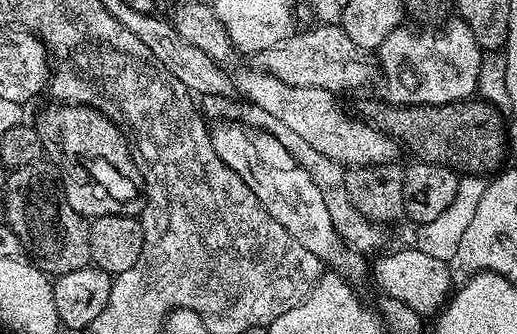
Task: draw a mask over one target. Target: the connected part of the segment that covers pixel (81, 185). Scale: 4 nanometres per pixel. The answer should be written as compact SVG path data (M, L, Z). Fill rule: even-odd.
M52 106L40 113L37 130L44 156L59 168L72 211L81 217L138 216L145 207L143 177L120 127L89 106Z

